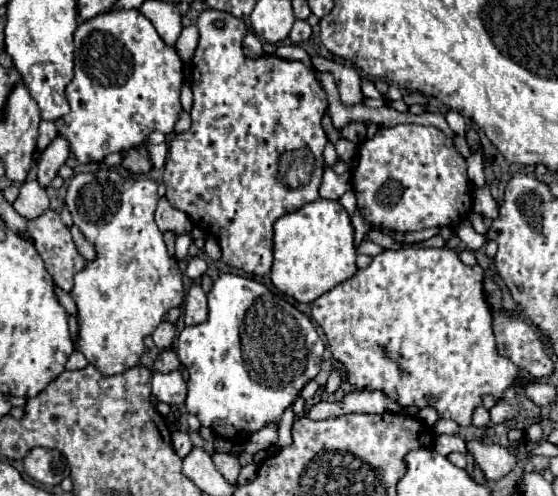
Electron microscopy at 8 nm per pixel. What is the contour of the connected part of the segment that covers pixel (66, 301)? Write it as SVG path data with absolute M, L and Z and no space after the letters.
M54 287L54 293L56 293L56 299L60 301L60 305L62 305L68 313L76 315L76 303L72 303L72 297L70 297L66 291L62 291L60 287Z

